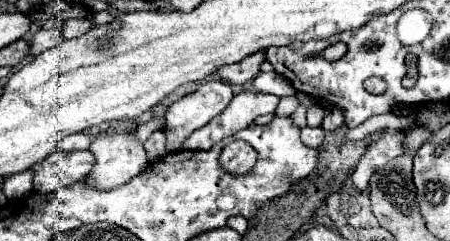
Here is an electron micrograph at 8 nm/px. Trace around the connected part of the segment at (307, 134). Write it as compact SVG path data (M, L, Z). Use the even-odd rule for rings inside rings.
M304 127L302 129L302 143L308 147L320 147L324 141L324 129L322 127Z

